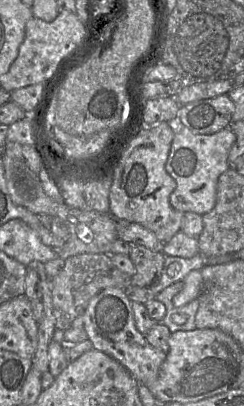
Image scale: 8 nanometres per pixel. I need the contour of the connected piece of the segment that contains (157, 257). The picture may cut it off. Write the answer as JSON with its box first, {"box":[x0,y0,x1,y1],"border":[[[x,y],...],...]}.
{"box":[129,244,165,288],"border":[[[129,244],[129,258],[135,267],[129,285],[141,288],[154,286],[161,277],[165,255],[162,252],[153,252],[142,245]]]}

